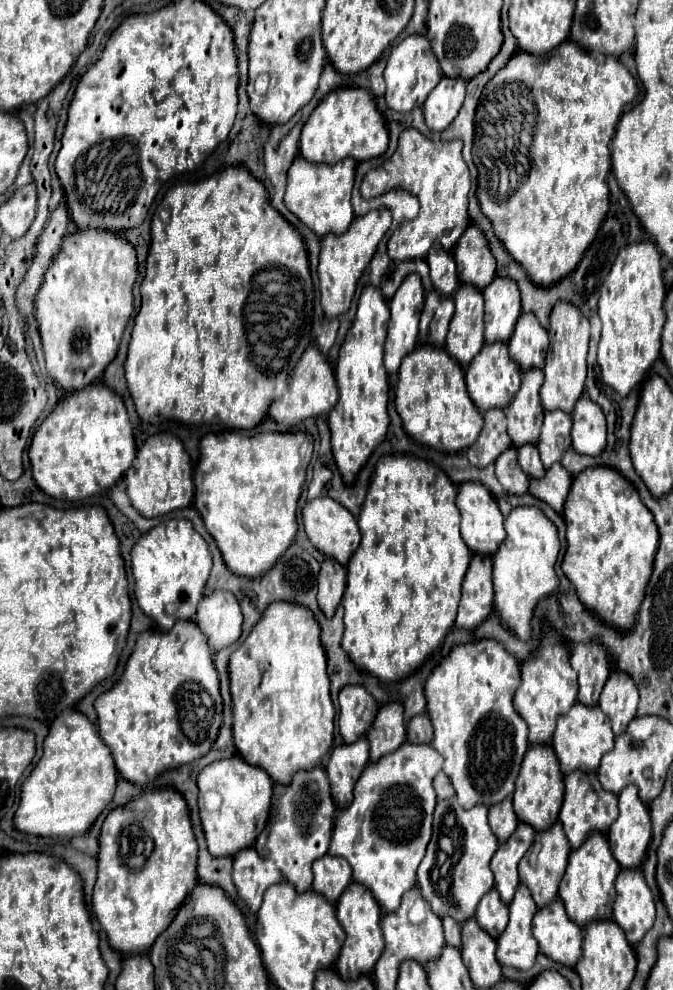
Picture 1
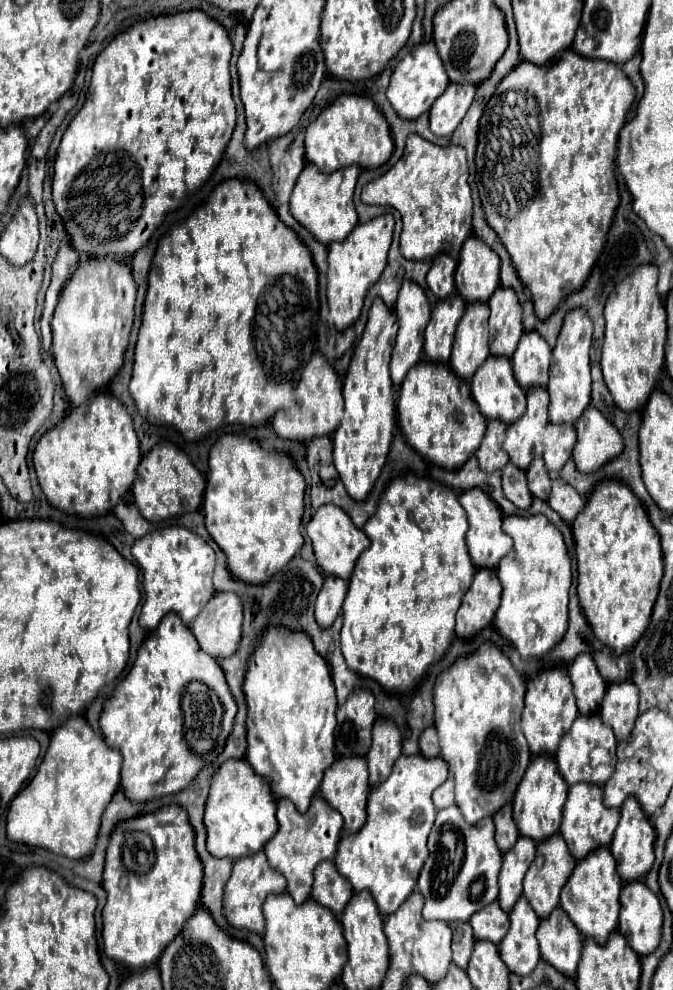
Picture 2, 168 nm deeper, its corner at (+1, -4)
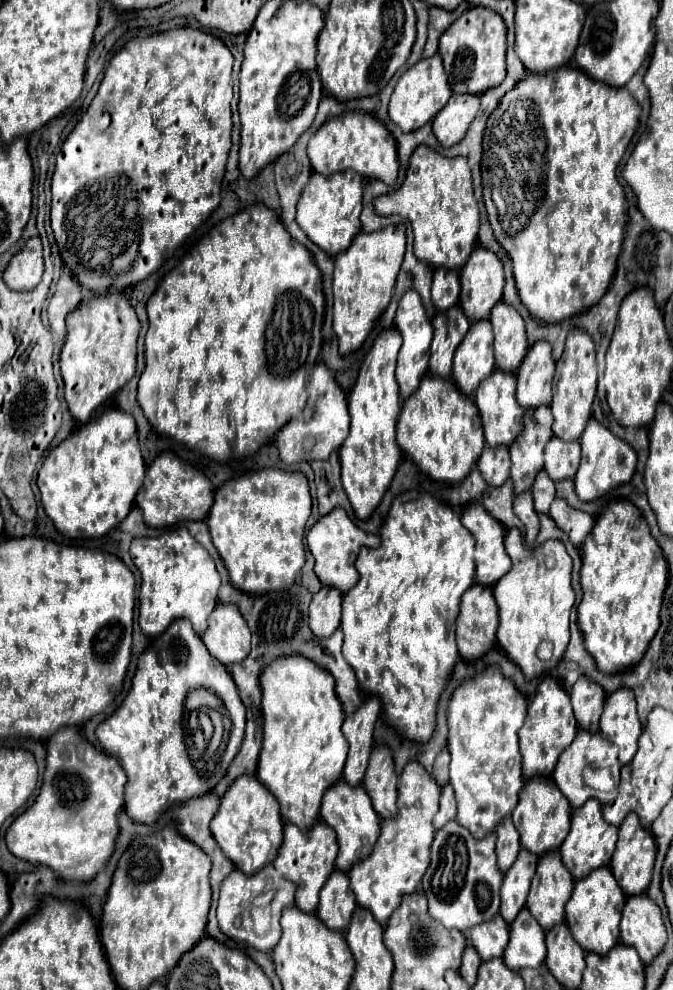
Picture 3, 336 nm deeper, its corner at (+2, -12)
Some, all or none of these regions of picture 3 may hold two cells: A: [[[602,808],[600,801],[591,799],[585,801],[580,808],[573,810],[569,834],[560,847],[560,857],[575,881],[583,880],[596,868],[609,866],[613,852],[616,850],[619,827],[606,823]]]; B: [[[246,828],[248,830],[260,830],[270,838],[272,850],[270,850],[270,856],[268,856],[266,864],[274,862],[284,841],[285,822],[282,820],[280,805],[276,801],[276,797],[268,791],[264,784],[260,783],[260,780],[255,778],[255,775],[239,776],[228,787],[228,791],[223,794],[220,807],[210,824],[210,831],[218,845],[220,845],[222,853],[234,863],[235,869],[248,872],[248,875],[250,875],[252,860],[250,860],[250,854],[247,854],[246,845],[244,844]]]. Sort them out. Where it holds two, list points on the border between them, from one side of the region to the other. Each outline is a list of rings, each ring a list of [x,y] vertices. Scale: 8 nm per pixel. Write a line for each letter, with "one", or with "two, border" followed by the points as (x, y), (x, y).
A: one
B: one

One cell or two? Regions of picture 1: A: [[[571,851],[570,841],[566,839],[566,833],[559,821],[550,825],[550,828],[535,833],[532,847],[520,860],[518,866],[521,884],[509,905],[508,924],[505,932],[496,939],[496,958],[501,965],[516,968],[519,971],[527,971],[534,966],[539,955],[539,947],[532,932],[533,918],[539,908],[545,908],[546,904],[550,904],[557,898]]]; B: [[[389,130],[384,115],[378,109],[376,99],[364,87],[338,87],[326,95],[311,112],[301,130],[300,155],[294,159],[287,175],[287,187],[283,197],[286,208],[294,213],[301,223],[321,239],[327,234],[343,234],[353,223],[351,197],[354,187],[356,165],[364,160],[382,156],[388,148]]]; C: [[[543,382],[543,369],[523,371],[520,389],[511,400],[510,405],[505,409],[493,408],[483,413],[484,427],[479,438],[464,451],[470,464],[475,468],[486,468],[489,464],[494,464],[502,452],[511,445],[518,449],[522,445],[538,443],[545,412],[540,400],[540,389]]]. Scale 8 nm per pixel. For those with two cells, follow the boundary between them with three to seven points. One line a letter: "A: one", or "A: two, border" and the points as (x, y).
A: two, border (521, 883), (529, 890), (533, 902), (538, 908)
B: two, border (300, 155), (315, 163), (335, 163), (349, 156), (357, 162)
C: two, border (503, 409), (506, 419), (506, 431), (512, 444)

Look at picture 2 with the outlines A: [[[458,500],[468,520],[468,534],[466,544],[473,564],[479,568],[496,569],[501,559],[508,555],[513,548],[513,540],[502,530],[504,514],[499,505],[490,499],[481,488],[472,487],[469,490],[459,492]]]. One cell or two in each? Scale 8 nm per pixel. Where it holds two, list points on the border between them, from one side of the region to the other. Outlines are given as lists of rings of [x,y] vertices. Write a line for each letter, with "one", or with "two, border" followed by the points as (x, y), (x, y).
A: one

